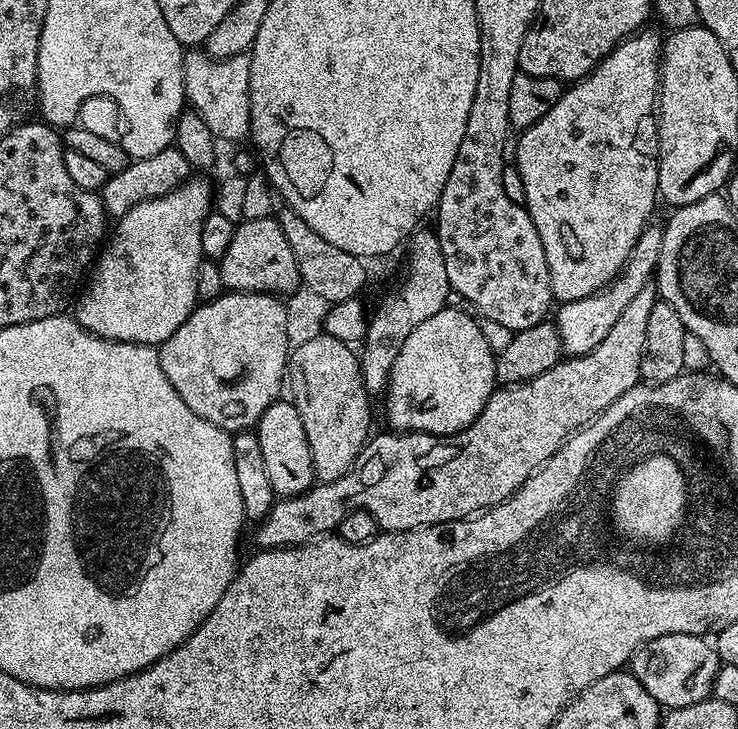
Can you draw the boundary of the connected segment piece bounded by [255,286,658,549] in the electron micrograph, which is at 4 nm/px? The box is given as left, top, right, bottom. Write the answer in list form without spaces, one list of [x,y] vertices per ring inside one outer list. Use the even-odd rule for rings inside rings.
[[[647,286],[638,290],[626,310],[618,314],[618,322],[614,322],[610,334],[606,334],[606,338],[602,338],[602,342],[598,342],[590,354],[561,359],[559,364],[546,370],[546,374],[538,374],[538,378],[530,378],[525,384],[497,387],[486,402],[482,414],[478,414],[478,418],[474,418],[466,430],[441,437],[428,432],[401,434],[396,430],[387,430],[381,436],[373,435],[355,464],[342,478],[325,484],[317,483],[297,496],[277,499],[264,519],[255,525],[259,547],[291,548],[335,533],[350,509],[371,514],[376,519],[377,529],[408,532],[411,528],[422,528],[425,524],[466,520],[510,499],[574,433],[591,424],[609,406],[618,402],[626,390],[641,383],[642,358],[646,354],[646,325],[657,299],[655,287]]]

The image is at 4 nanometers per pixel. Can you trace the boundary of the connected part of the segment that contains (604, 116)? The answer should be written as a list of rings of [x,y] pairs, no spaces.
[[[641,30],[617,44],[592,73],[562,93],[542,119],[519,133],[514,166],[522,174],[522,186],[526,189],[523,205],[538,230],[538,238],[542,238],[552,294],[560,302],[586,298],[619,276],[658,205],[657,112],[662,40],[648,31]]]

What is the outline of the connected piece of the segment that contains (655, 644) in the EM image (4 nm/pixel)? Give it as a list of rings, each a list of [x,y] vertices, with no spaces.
[[[662,634],[662,638],[646,642],[633,654],[630,671],[642,686],[646,686],[650,698],[658,701],[661,709],[667,710],[707,700],[712,695],[714,678],[721,663],[715,647],[703,636]]]

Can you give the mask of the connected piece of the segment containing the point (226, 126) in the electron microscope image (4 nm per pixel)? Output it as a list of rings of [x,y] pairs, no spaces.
[[[203,50],[184,54],[184,99],[187,107],[206,122],[217,141],[240,140],[252,131],[250,126],[250,55],[216,60]]]

